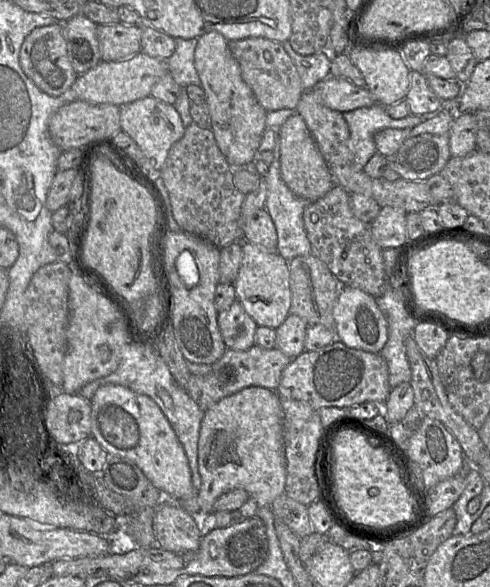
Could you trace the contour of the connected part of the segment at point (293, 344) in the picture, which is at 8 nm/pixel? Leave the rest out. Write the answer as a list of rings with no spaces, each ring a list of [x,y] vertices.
[[[290,313],[276,328],[276,348],[290,358],[296,358],[305,351],[304,342],[308,325],[298,315]]]

